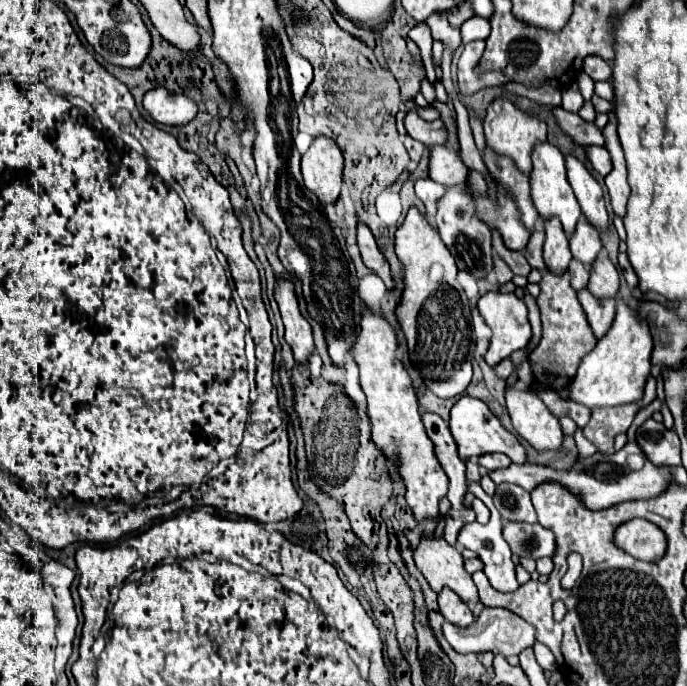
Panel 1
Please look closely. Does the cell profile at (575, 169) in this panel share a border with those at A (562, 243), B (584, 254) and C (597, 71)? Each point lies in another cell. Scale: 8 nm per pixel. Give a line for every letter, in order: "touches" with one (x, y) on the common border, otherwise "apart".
A: apart
B: touches (591, 223)
C: apart

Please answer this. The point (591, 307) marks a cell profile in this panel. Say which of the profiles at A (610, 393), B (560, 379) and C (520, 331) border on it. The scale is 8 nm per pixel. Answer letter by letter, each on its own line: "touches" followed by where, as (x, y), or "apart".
A: touches (612, 321)
B: touches (585, 316)
C: apart

